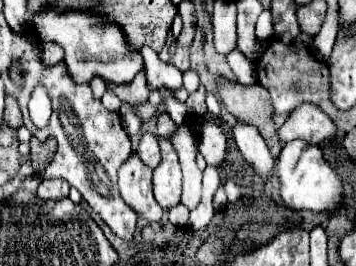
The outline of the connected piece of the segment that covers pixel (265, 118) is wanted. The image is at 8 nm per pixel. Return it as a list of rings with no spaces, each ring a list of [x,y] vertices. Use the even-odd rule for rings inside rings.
[[[222,83],[218,91],[218,99],[226,105],[228,113],[232,113],[236,119],[256,125],[264,135],[270,153],[274,157],[280,155],[282,143],[278,141],[278,129],[274,125],[274,109],[270,103],[270,93],[262,85]]]

